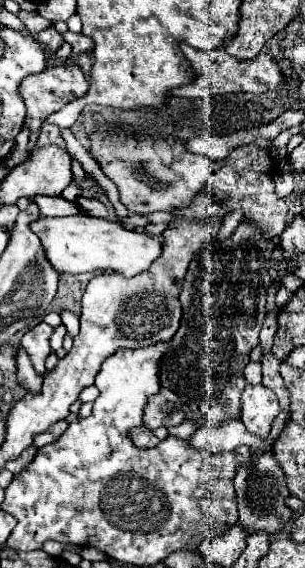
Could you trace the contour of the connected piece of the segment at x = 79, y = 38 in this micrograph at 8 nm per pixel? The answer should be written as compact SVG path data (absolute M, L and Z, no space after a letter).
M66 31L64 33L64 39L72 45L72 55L78 55L82 51L92 51L94 49L94 41L88 39L84 33L72 33L72 31Z

